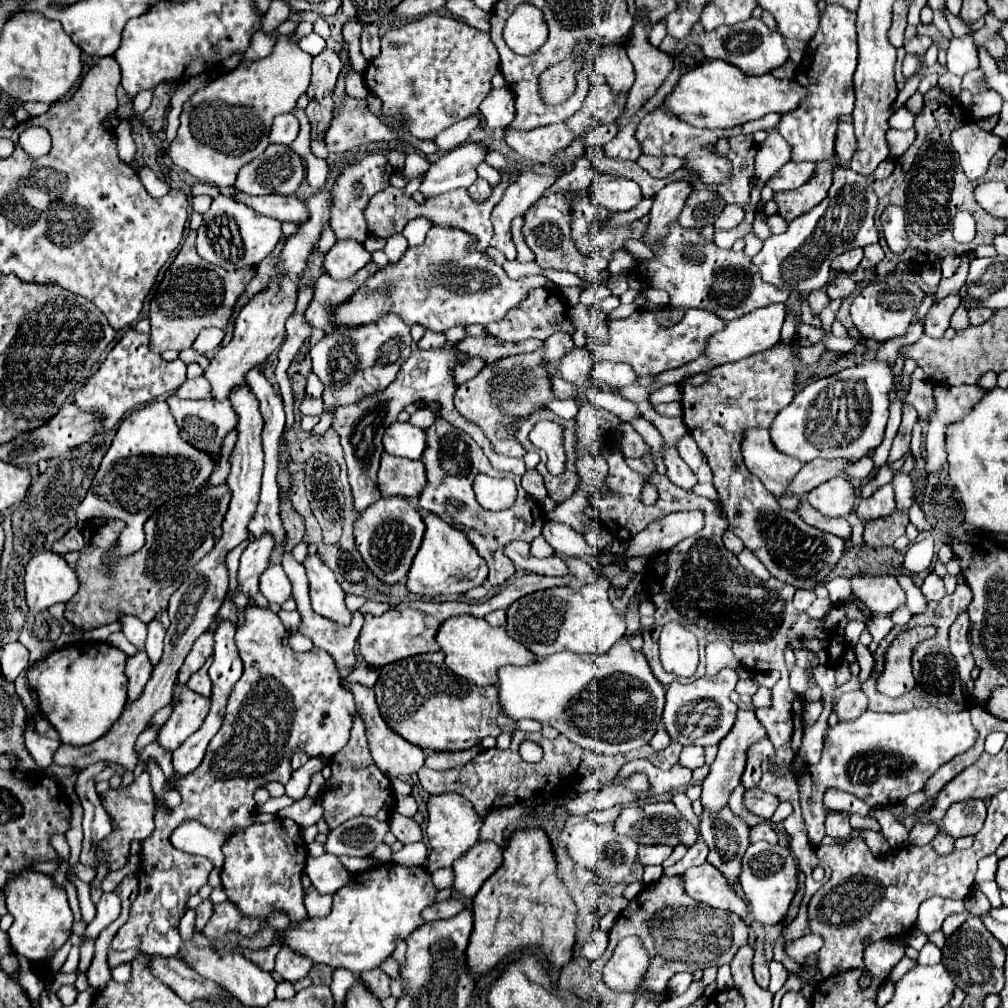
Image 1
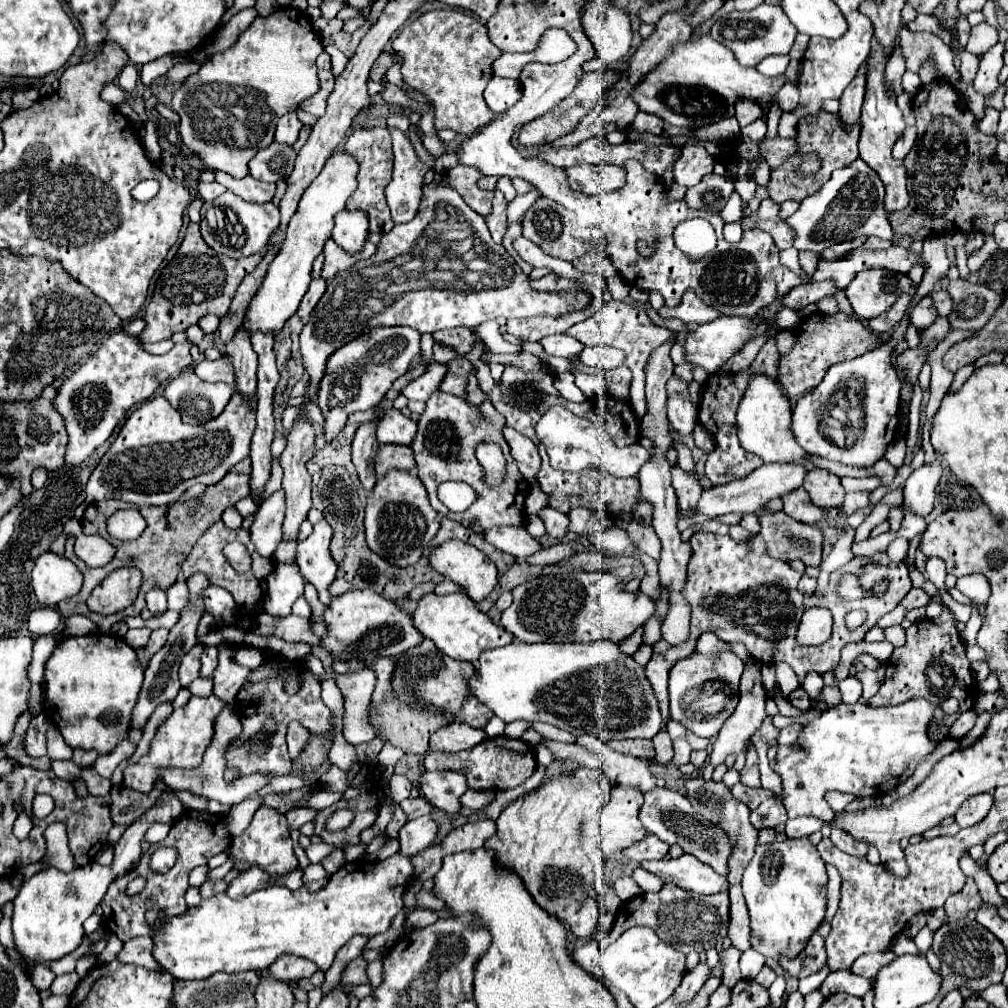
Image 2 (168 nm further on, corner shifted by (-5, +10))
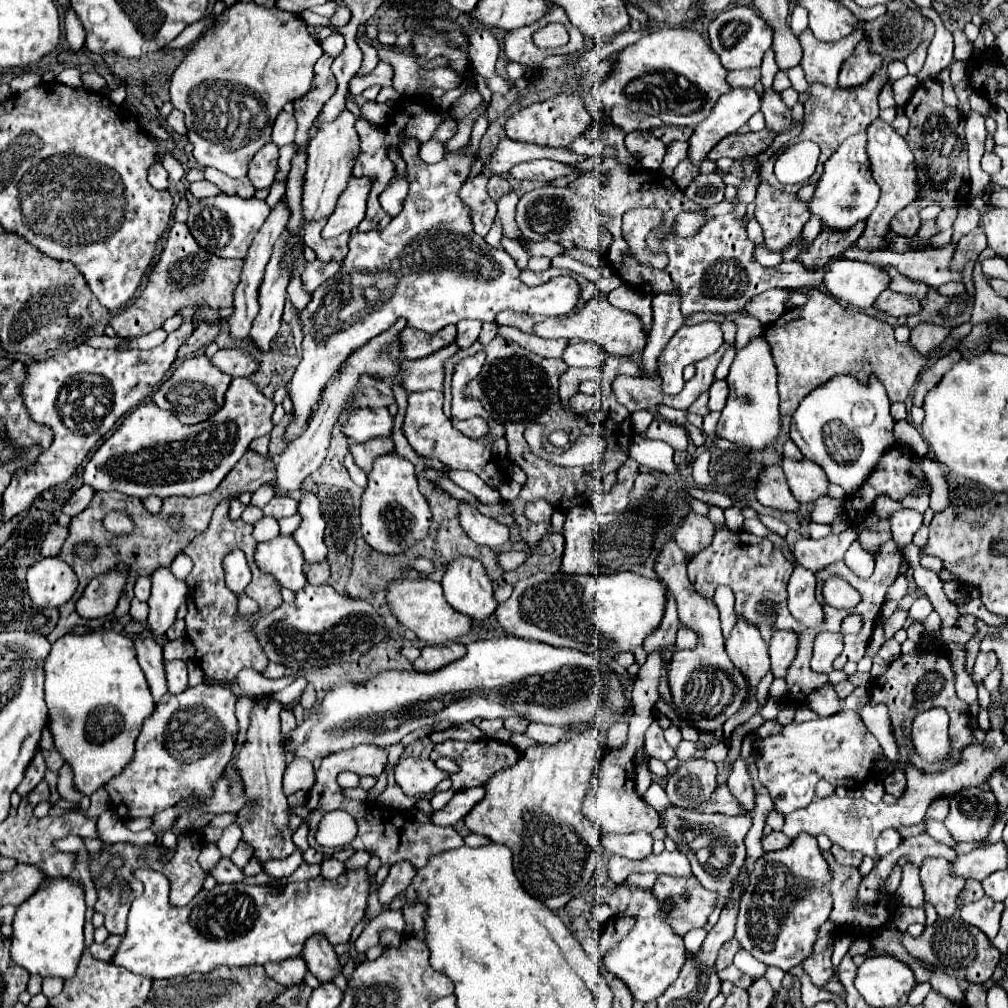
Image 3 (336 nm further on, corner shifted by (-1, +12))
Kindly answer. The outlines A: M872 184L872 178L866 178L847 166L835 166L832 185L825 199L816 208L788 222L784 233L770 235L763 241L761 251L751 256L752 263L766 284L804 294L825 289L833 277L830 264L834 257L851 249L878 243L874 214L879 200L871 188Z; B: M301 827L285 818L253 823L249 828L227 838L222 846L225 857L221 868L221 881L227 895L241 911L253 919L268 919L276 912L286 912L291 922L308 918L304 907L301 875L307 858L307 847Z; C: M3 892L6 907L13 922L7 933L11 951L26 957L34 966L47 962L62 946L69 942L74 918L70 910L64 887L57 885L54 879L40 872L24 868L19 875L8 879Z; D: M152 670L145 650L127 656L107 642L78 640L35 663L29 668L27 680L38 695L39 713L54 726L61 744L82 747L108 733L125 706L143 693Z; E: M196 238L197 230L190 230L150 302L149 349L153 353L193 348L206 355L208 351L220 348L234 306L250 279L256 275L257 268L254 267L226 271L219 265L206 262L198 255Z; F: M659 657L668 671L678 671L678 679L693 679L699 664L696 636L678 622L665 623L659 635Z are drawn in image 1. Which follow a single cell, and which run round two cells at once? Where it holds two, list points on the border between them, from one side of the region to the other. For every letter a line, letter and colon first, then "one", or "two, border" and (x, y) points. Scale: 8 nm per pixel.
A: one
B: one
C: one
D: two, border (127, 656), (124, 666), (127, 679), (127, 704)
E: two, border (224, 330), (219, 327), (204, 328), (194, 339), (190, 345), (191, 347)
F: one

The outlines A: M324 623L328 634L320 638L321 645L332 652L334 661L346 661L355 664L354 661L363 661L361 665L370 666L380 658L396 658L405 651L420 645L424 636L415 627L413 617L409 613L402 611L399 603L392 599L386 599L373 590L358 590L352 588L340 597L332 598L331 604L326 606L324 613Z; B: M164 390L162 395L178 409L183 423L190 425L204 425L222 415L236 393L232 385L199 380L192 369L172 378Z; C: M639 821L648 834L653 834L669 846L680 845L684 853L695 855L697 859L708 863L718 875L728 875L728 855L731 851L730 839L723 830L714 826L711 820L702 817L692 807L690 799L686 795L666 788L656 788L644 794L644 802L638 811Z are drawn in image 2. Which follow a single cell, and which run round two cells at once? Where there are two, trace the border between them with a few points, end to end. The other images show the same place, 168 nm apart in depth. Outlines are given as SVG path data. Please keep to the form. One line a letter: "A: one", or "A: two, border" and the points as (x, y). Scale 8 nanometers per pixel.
A: one
B: one
C: one

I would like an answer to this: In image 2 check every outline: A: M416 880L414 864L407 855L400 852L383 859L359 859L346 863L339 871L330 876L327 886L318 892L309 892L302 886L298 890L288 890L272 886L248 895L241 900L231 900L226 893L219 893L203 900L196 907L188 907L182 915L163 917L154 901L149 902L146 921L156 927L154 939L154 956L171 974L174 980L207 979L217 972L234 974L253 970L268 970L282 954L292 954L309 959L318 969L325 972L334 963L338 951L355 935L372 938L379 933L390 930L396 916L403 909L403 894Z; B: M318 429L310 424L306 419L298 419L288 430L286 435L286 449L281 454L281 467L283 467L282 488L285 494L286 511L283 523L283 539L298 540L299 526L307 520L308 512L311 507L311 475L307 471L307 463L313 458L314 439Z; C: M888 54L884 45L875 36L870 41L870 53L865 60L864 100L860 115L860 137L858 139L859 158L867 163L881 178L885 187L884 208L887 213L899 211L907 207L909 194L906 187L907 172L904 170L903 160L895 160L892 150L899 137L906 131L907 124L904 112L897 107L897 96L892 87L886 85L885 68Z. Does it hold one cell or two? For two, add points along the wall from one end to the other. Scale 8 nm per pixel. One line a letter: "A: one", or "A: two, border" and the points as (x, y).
A: one
B: one
C: one

